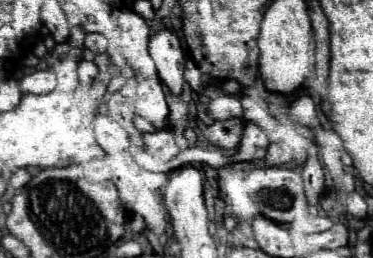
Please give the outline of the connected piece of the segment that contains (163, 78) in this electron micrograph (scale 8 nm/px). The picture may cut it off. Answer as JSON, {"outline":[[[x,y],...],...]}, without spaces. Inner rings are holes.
{"outline":[[[160,30],[148,44],[148,52],[156,64],[158,80],[174,94],[180,96],[184,90],[184,52],[180,48],[178,38],[168,32]]]}

